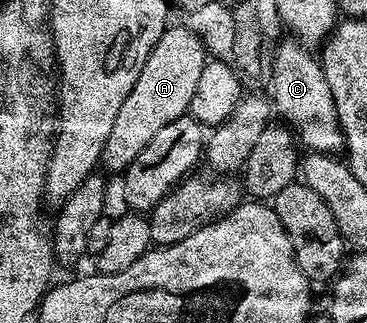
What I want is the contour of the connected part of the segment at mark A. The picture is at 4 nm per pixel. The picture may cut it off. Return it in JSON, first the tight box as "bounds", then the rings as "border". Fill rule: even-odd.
{"bounds":[103,26,206,174],"border":[[[169,26],[158,38],[154,50],[150,50],[150,58],[146,58],[146,66],[142,66],[142,74],[138,74],[138,82],[134,82],[134,90],[126,94],[126,102],[118,110],[118,118],[114,118],[114,126],[110,130],[110,138],[106,138],[103,167],[108,167],[116,174],[123,173],[142,150],[170,122],[185,115],[192,107],[194,90],[198,86],[198,78],[202,78],[202,66],[206,59],[206,49],[200,35],[192,32],[187,26]]]}

